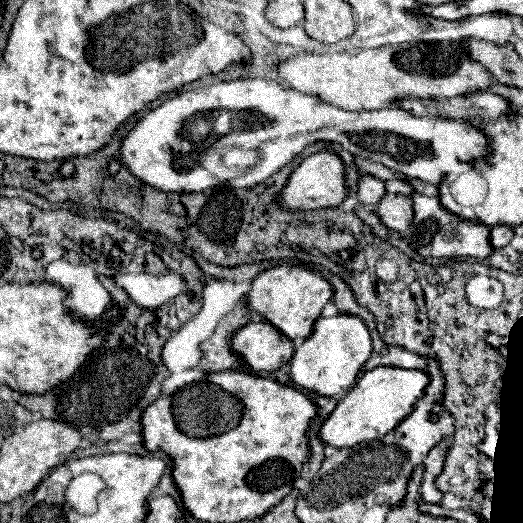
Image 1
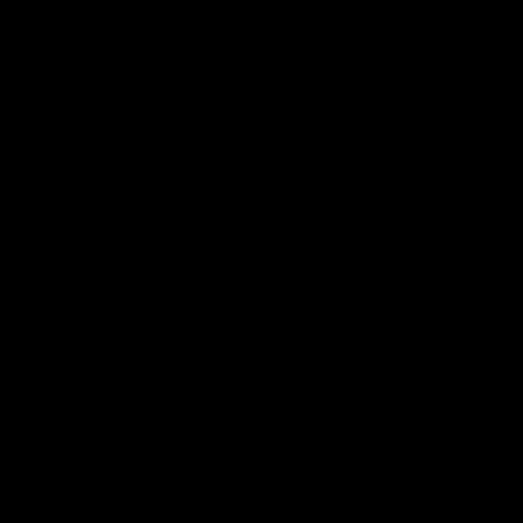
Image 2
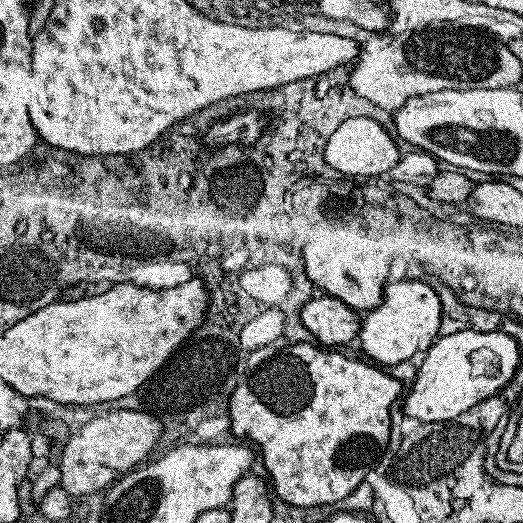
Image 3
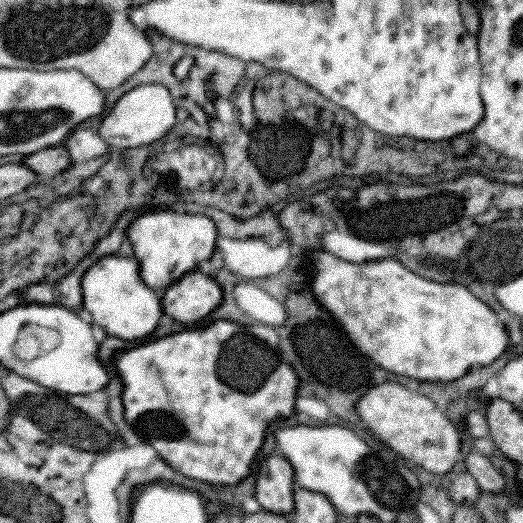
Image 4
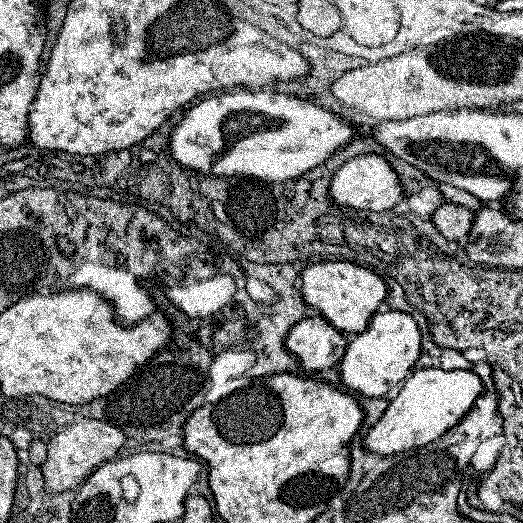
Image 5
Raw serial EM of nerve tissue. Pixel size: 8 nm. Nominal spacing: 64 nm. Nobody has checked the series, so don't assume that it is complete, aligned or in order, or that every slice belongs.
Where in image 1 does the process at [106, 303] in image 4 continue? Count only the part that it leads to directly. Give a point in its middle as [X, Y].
[328, 363]

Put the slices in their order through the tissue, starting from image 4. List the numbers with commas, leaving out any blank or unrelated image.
4, 3, 5, 1

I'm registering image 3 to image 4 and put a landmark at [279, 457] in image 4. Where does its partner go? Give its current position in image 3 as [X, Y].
[253, 472]

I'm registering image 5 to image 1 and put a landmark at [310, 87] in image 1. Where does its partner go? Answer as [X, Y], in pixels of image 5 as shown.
[351, 98]

